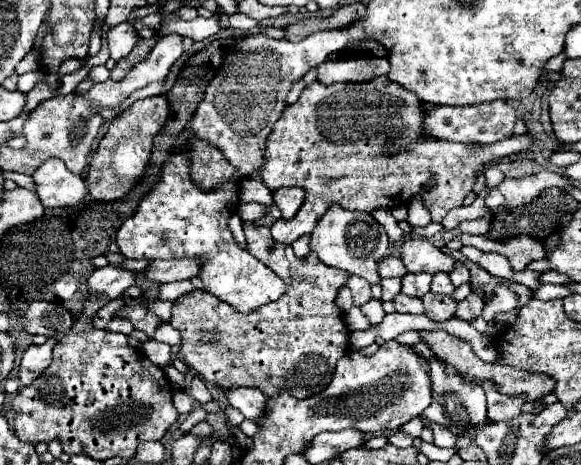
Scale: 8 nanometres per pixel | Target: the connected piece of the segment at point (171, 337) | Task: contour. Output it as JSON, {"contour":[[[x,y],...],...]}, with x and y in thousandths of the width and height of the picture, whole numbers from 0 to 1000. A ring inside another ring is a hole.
{"contour":[[[282,695],[272,703],[272,716],[265,716],[265,729],[272,733],[282,733],[296,746],[310,746],[313,742],[313,725],[310,725],[310,712],[303,712],[293,695]]]}

